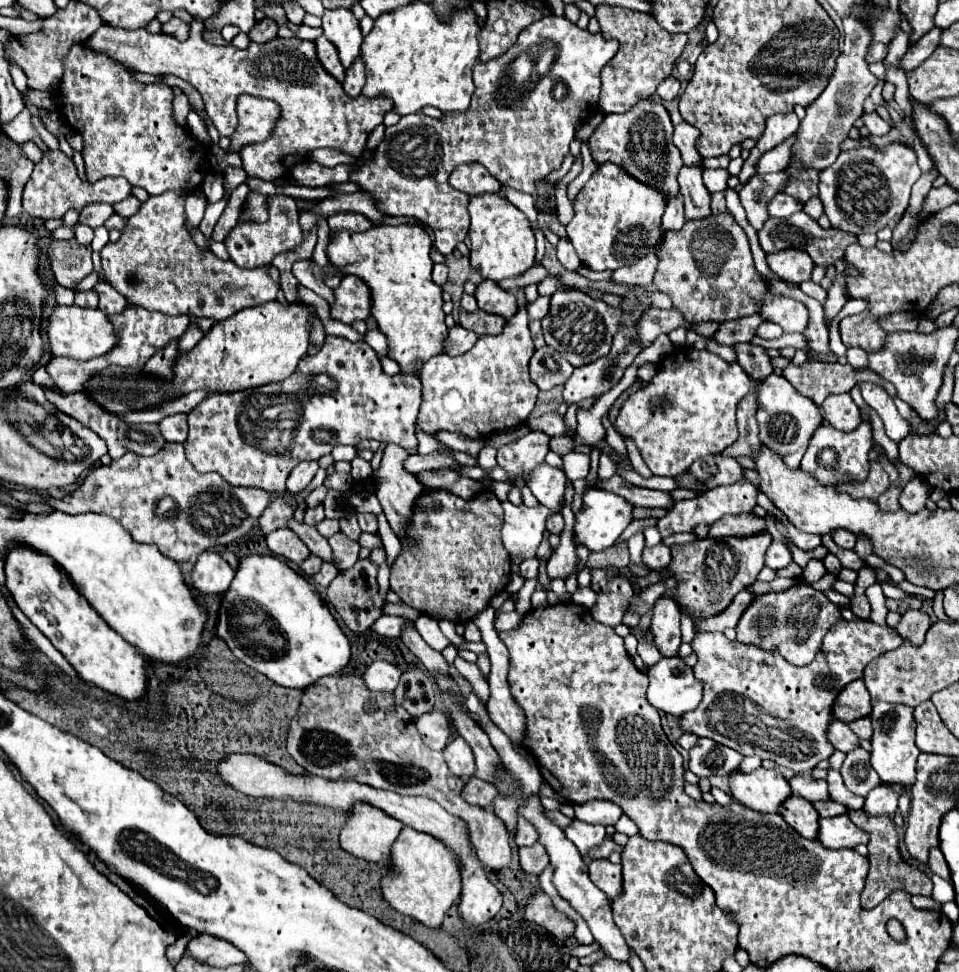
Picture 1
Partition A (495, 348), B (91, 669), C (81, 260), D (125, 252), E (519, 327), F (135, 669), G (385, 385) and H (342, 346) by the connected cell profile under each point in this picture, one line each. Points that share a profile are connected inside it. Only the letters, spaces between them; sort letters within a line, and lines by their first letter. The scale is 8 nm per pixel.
A E
B F
C
D
G H

